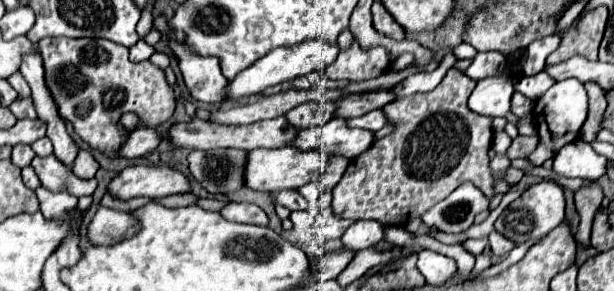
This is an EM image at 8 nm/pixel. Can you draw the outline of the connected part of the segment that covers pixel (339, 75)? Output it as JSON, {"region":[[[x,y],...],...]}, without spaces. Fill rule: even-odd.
{"region":[[[353,41],[347,49],[341,49],[337,59],[327,65],[321,73],[325,79],[333,81],[367,81],[375,79],[391,67],[391,55],[385,47],[361,49],[357,41]]]}

